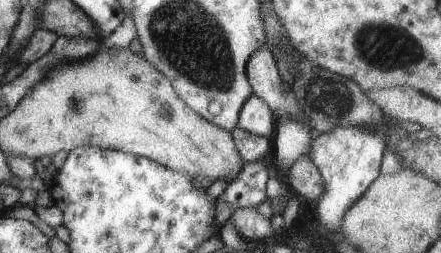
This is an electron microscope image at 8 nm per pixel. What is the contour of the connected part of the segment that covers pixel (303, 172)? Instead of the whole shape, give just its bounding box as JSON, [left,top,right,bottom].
[286,155,324,201]

